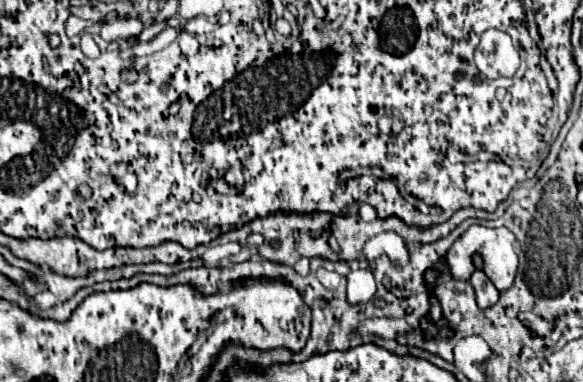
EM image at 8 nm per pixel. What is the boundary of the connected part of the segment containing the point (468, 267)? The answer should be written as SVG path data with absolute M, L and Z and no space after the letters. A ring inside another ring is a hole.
M473 224L459 240L453 242L453 246L447 250L447 254L443 258L443 264L447 266L449 274L455 276L455 280L469 280L471 278L471 274L475 270L473 262L471 262L471 256L475 252L483 256L485 274L495 284L495 288L499 292L509 290L513 286L515 272L517 272L517 252L515 252L515 236L513 236L513 232L507 230L507 228L485 228L481 224ZM503 260L505 260L505 266L503 266Z

